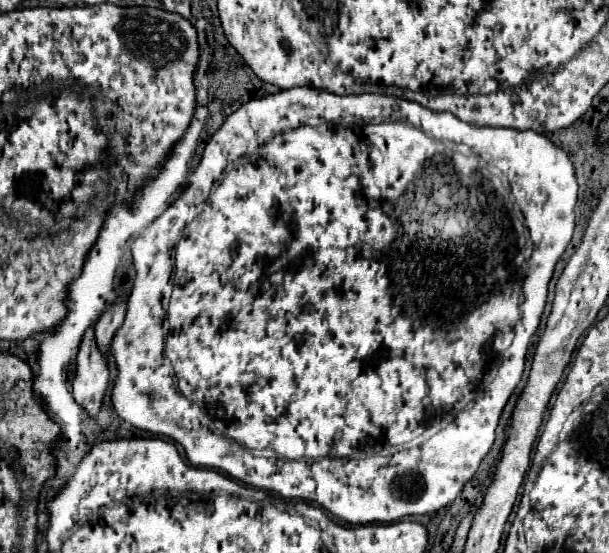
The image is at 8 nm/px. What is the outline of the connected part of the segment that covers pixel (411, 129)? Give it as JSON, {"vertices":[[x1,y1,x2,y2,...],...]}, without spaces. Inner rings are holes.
{"vertices":[[296,86,296,88,288,88,288,90,280,90,280,92,276,92,276,94,270,94,270,96,264,96,264,98,254,98,254,100,250,100,250,102,246,102,246,104,244,104,244,106,240,106,240,108,238,108,238,110,236,110,236,112,234,112,234,114,230,114,230,116,228,116,228,118,226,118,226,120,224,120,224,124,222,124,222,126,220,126,220,128,218,128,218,132,214,132,214,134,212,134,212,138,210,138,210,140,208,140,208,142,206,142,206,148,204,148,204,152,202,152,202,158,200,158,200,162,198,162,198,166,196,166,196,168,195,168,195,166,191,166,191,164,192,164,192,162,193,162,193,158,194,158,194,156,192,156,192,160,190,160,190,168,188,168,188,180,186,180,186,184,184,184,184,186,180,186,180,188,178,188,178,192,176,192,176,194,174,194,174,196,172,196,172,198,170,198,170,200,168,200,168,208,167,208,167,210,164,210,164,212,162,212,162,214,158,214,158,216,156,216,156,218,154,218,154,220,152,220,152,222,150,222,150,224,148,224,148,228,146,228,146,230,144,230,144,232,142,232,142,234,140,234,140,236,134,236,134,244,132,244,132,258,134,258,134,268,136,268,136,276,134,276,134,286,132,286,132,292,130,292,130,298,128,298,128,314,126,314,126,320,124,320,124,324,122,324,122,326,120,326,120,328,118,328,118,330,116,330,116,334,114,334,114,338,112,338,112,354,114,354,114,360,116,360,116,366,118,366,118,376,116,376,116,380,114,380,114,386,112,386,112,404,114,404,114,410,116,410,116,414,118,414,118,416,120,416,120,418,122,418,122,420,126,420,126,422,130,422,130,424,132,424,132,426,136,426,136,428,140,428,140,430,146,430,146,432,150,432,150,434,156,434,156,436,168,436,168,438,172,438,172,440,174,440,174,442,178,442,178,444,182,444,182,446,184,446,184,450,186,450,186,456,188,456,188,460,190,460,190,462,192,462,192,464,194,464,194,466,202,466,202,468,216,468,216,470,222,470,222,472,224,472,224,474,228,474,228,476,230,476,230,478,234,478,234,480,240,480,240,482,246,482,246,484,252,484,252,486,256,486,256,488,264,488,264,490,272,490,272,492,278,492,278,494,280,494,280,496,282,496,282,498,298,498,298,500,306,500,306,502,314,502,314,504,318,504,318,506,322,506,322,508,324,508,324,510,328,510,328,512,332,512,332,514,334,514,334,516,338,516,338,518,342,518,342,520,344,520,344,522,350,522,350,524,374,524,374,522,378,522,378,524,390,524,390,522,396,522,396,520,400,520,400,518,404,518,404,516,414,516,414,514,432,514,432,512,436,512,436,510,440,510,440,508,444,508,444,506,448,506,448,504,450,504,450,502,452,502,452,500,454,500,454,498,456,498,456,496,458,496,458,494,460,494,460,492,462,492,462,488,464,488,464,484,466,484,466,482,468,482,468,480,470,480,470,478,472,478,472,476,474,476,474,474,476,474,476,470,478,470,478,466,480,466,480,462,482,462,482,458,484,458,484,456,486,456,486,454,488,454,488,452,490,452,490,448,492,448,492,444,494,444,494,430,496,430,496,426,498,426,498,420,500,420,500,414,502,414,502,410,504,410,504,406,506,406,506,402,508,402,508,398,510,398,510,394,512,394,512,390,514,390,514,388,516,388,516,384,518,384,518,382,520,382,520,376,522,376,522,372,524,372,524,356,526,356,526,348,528,348,528,342,530,342,530,338,532,338,532,336,534,336,534,332,536,332,536,328,538,328,538,324,540,324,540,316,542,316,542,312,544,312,544,306,546,306,546,296,548,296,548,282,550,282,550,278,552,278,552,272,554,272,554,266,556,266,556,262,558,262,558,260,560,260,560,256,562,256,562,252,564,252,564,248,566,248,566,246,568,246,568,244,570,244,570,240,572,240,572,232,574,232,574,204,576,204,576,190,578,190,578,184,576,184,576,176,574,176,574,166,572,166,572,162,570,162,570,158,568,158,568,156,566,156,566,152,564,152,564,150,562,150,562,148,558,148,558,146,556,146,556,144,554,144,554,142,552,142,552,140,550,140,550,138,546,138,546,136,544,136,544,134,538,134,538,132,532,132,532,130,526,130,526,132,520,132,520,130,510,130,510,128,492,128,492,126,476,126,476,124,470,124,470,122,462,122,462,120,458,120,458,118,456,118,456,116,452,116,452,114,450,114,450,112,434,112,434,110,428,110,428,108,424,108,424,106,420,106,420,104,416,104,416,102,410,102,410,100,402,100,402,98,392,98,392,96,380,96,380,94,358,94,358,96,356,96,356,94,350,94,350,96,336,96,336,94,330,94,330,92,320,92,320,90,316,90,316,88,306,88,306,86],[282,184,290,184,290,190,286,190,286,192,284,192,284,190,282,190],[456,200,460,200,460,204,464,204,464,212,468,212,468,216,466,216,466,214,464,214,464,212,460,212,460,210,458,210,458,206,456,206],[474,216,476,216,476,226,478,226,478,228,480,228,480,232,482,232,482,238,480,238,480,244,482,244,482,248,484,248,484,278,482,278,482,282,480,282,480,254,478,254,478,252,476,252,476,250,474,250,474,236,470,236,470,234,474,234],[524,226,525,226,525,227,526,227,526,228,528,228,528,232,530,232,530,240,532,240,532,246,534,246,534,250,532,250,532,258,530,258,530,269,528,269,528,271,527,271,527,274,526,274,526,242,528,242,528,240,526,240,526,228,524,228],[472,288,478,288,478,294,474,294,474,310,472,310],[454,310,456,310,456,314,464,314,464,312,466,312,466,314,464,314,464,316,452,316,452,328,450,328,450,330,442,330,442,328,434,328,434,326,428,326,428,324,424,324,424,322,426,322,426,316,424,316,424,314,454,314],[228,438,230,438,230,440,232,440,232,442,234,442,234,440,236,440,236,442,238,442,238,444,236,444,236,446,244,446,244,450,230,450,230,440,228,440]]}

